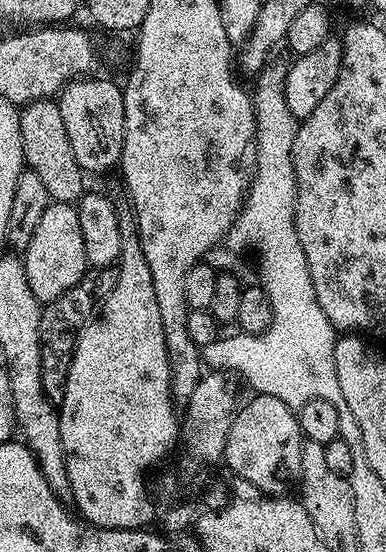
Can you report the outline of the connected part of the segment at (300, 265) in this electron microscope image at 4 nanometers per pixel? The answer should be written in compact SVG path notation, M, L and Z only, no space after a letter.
M269 63L260 70L258 76L255 78L256 89L254 88L254 104L256 106L256 139L254 142L254 157L256 153L256 169L254 165L254 172L251 174L248 191L244 198L244 205L240 209L240 213L236 217L236 221L232 224L232 230L228 233L226 238L226 245L232 249L256 249L256 253L260 256L260 277L258 277L259 284L264 286L266 295L270 295L270 303L272 304L272 322L265 333L241 333L239 331L233 332L233 337L228 335L221 335L214 343L203 346L202 361L205 366L211 367L216 371L234 371L230 369L237 369L242 376L248 380L248 385L252 391L256 393L265 393L266 395L274 395L274 399L282 399L282 403L299 407L310 403L310 399L326 399L326 403L334 403L334 407L338 411L338 427L340 428L340 435L346 443L350 443L350 447L354 450L363 450L362 443L362 427L358 427L358 419L354 419L354 411L350 411L350 406L346 403L346 398L342 396L342 387L338 387L338 371L334 367L334 347L336 346L336 339L338 336L337 330L333 329L330 319L326 319L326 315L322 311L322 307L318 307L318 299L314 295L314 283L310 283L310 267L306 267L306 255L302 252L302 243L298 241L298 231L294 227L294 209L296 207L296 176L294 175L294 159L292 152L294 151L294 135L296 134L296 127L298 118L290 111L290 107L286 105L286 91L284 90L284 80L288 74L287 68L282 64L275 65Z

